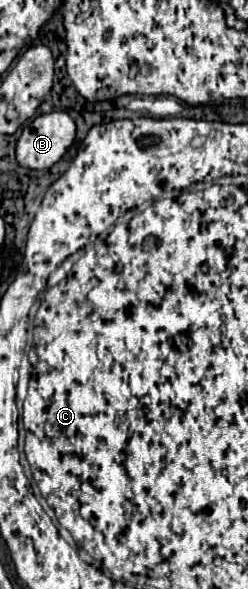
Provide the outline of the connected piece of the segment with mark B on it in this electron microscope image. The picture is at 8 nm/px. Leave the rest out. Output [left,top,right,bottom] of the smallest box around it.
[16,111,76,169]

